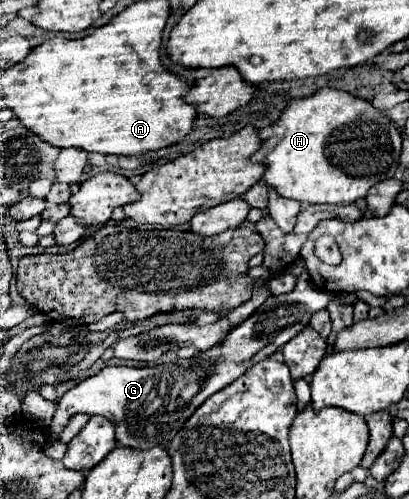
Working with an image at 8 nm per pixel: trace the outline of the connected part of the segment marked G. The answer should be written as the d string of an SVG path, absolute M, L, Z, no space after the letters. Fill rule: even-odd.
M299 257L299 265L301 275L297 277L295 291L289 291L287 295L271 295L261 305L261 313L253 313L237 327L231 327L223 341L209 351L197 353L183 363L175 361L157 367L105 367L97 375L79 381L59 399L51 431L57 435L71 415L87 413L103 415L115 425L117 445L133 449L169 445L183 423L207 397L233 383L255 363L271 357L303 327L307 327L311 313L327 307L331 295L327 291L319 291L311 283L303 257Z

